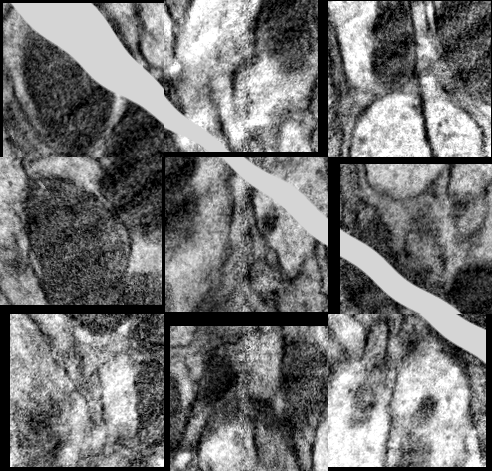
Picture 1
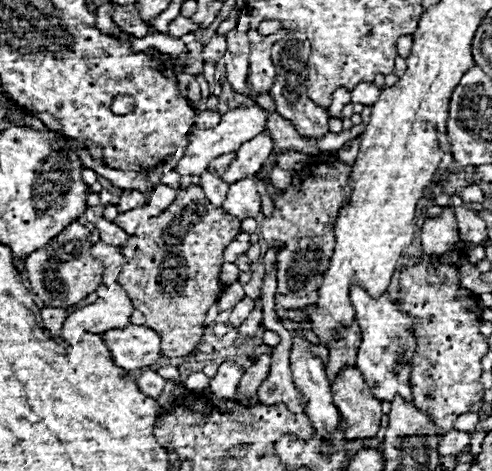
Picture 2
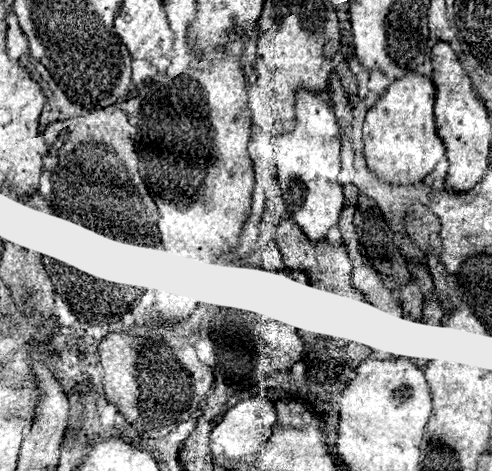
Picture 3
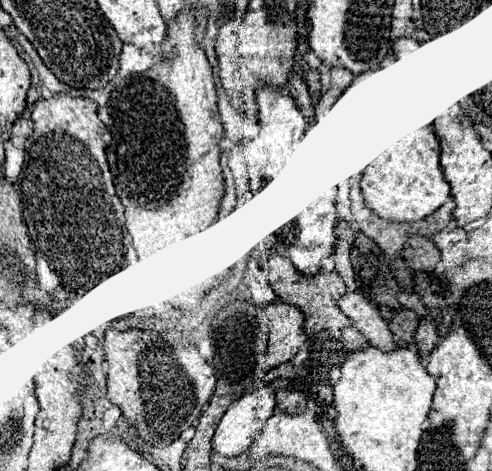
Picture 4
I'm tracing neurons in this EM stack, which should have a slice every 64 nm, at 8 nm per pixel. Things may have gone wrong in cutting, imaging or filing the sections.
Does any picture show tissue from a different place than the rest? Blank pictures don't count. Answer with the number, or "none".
2

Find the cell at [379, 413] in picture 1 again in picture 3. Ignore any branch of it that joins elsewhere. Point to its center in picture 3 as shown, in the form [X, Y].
[383, 412]

